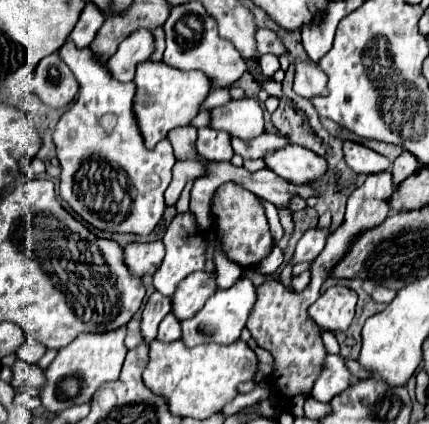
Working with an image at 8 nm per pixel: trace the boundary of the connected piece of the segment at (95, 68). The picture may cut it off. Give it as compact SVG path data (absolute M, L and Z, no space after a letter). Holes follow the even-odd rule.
M66 40L58 54L80 82L74 106L62 114L54 132L56 156L62 166L62 200L66 200L88 224L100 230L150 234L164 214L164 192L176 162L170 142L162 140L152 150L144 146L138 118L134 118L134 82L118 82L110 76L106 60L92 54L90 46L78 48ZM112 180L122 182L126 192L124 202L114 202L110 192Z

